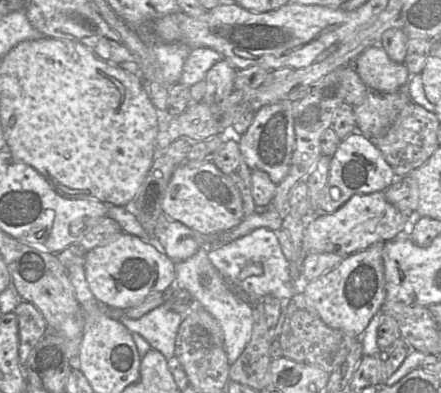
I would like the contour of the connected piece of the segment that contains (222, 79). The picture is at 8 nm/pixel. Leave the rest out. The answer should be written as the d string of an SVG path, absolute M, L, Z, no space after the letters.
M226 59L213 65L206 73L206 90L203 102L208 105L218 104L234 90L236 71Z

